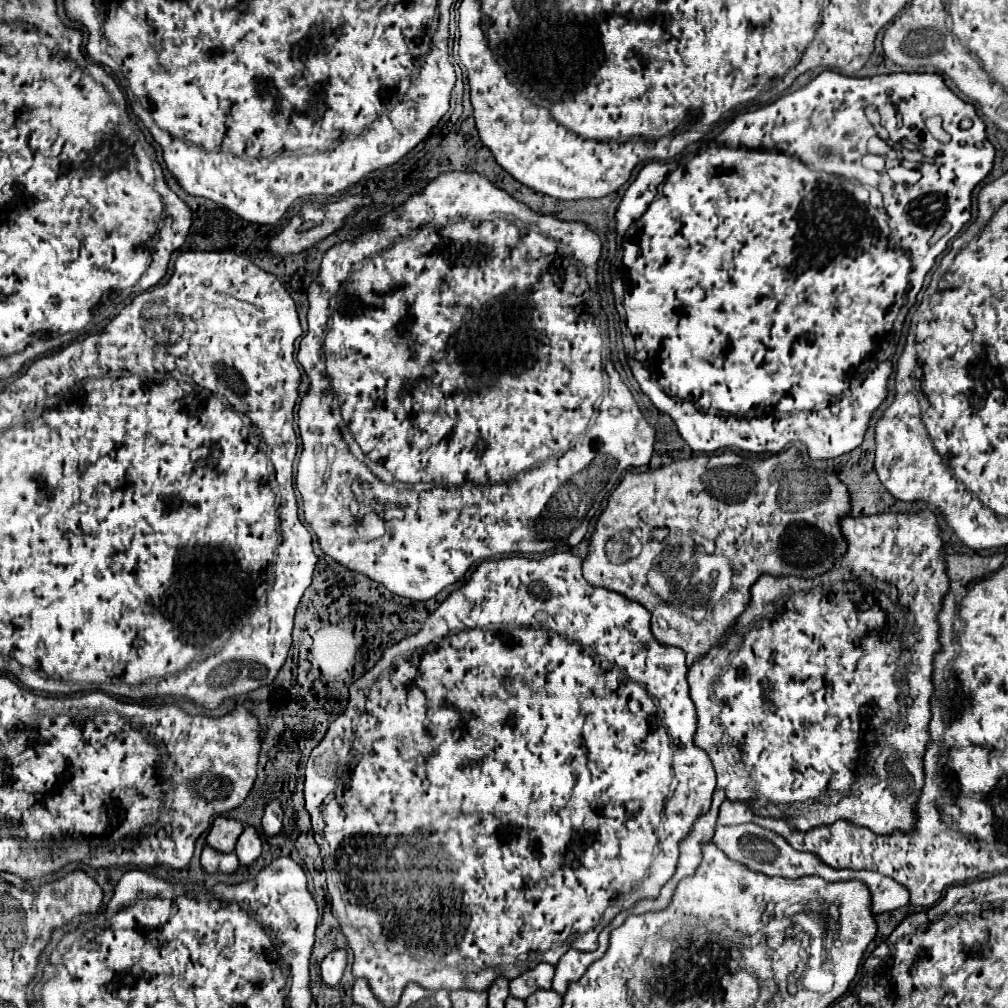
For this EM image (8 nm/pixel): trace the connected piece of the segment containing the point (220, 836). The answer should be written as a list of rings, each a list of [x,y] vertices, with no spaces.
[[[218,816],[212,824],[212,830],[206,838],[206,844],[210,848],[214,848],[216,852],[232,852],[234,846],[236,846],[236,840],[238,836],[242,834],[242,824],[238,820],[232,820],[232,818],[224,818],[224,816]]]

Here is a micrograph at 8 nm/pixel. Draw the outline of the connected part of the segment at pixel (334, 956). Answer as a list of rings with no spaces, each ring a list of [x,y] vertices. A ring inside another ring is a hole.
[[[334,950],[320,964],[322,982],[326,986],[330,986],[330,988],[336,988],[340,984],[340,980],[342,980],[344,968],[346,968],[346,952],[344,950]]]

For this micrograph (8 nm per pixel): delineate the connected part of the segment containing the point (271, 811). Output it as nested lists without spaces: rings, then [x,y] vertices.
[[[272,800],[262,816],[262,834],[270,838],[270,836],[278,836],[280,830],[282,830],[282,808],[278,800]]]

